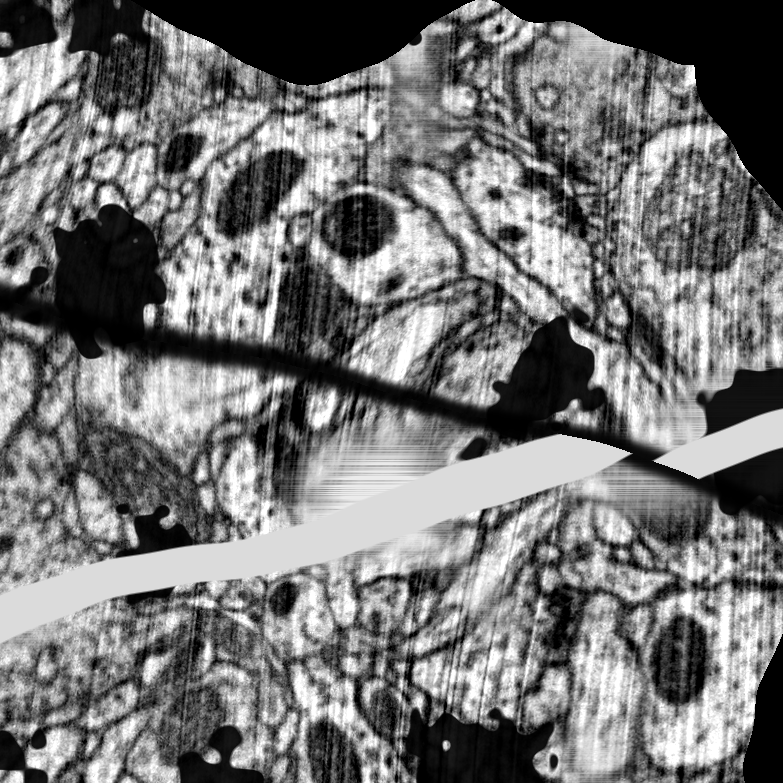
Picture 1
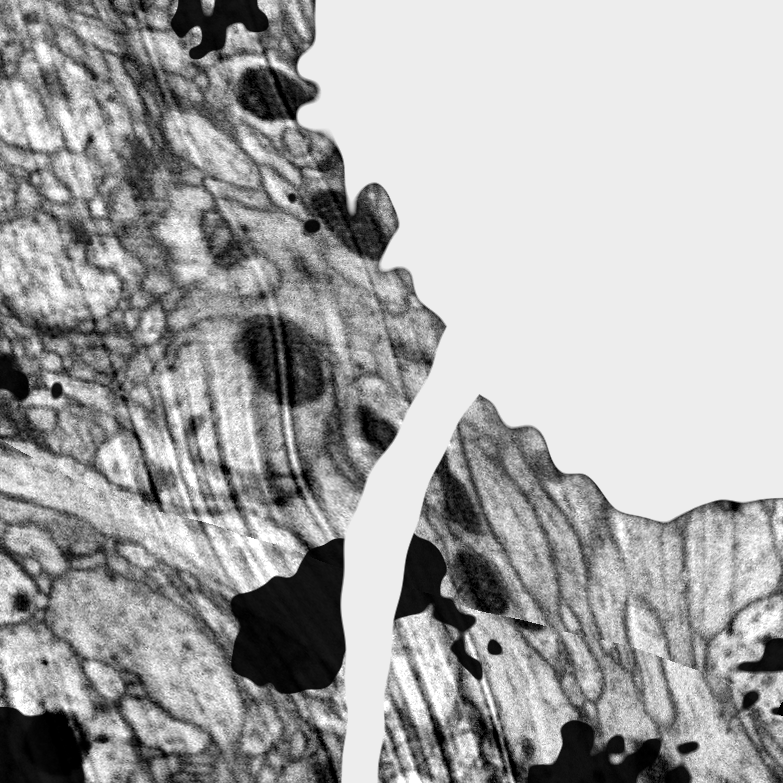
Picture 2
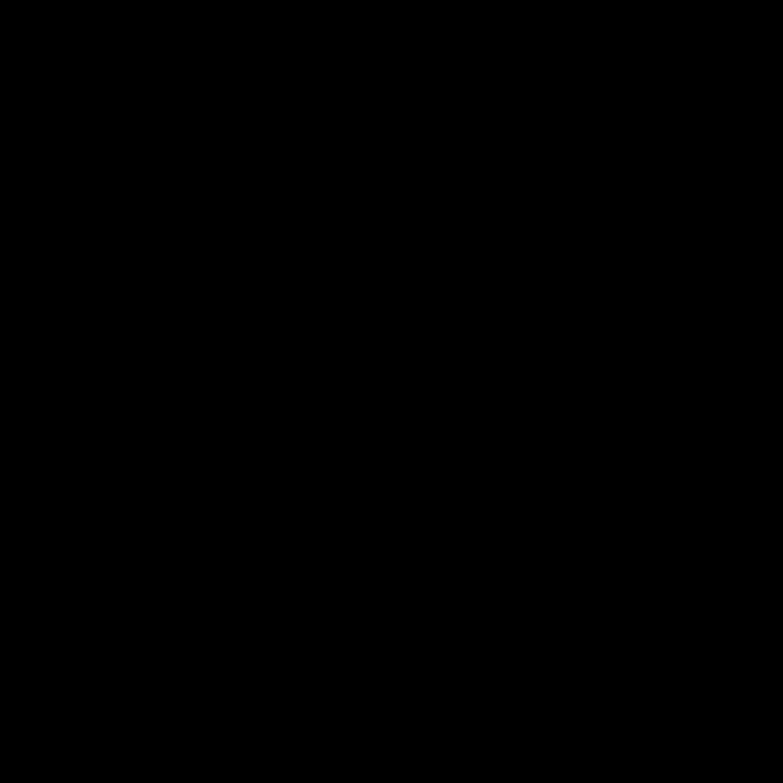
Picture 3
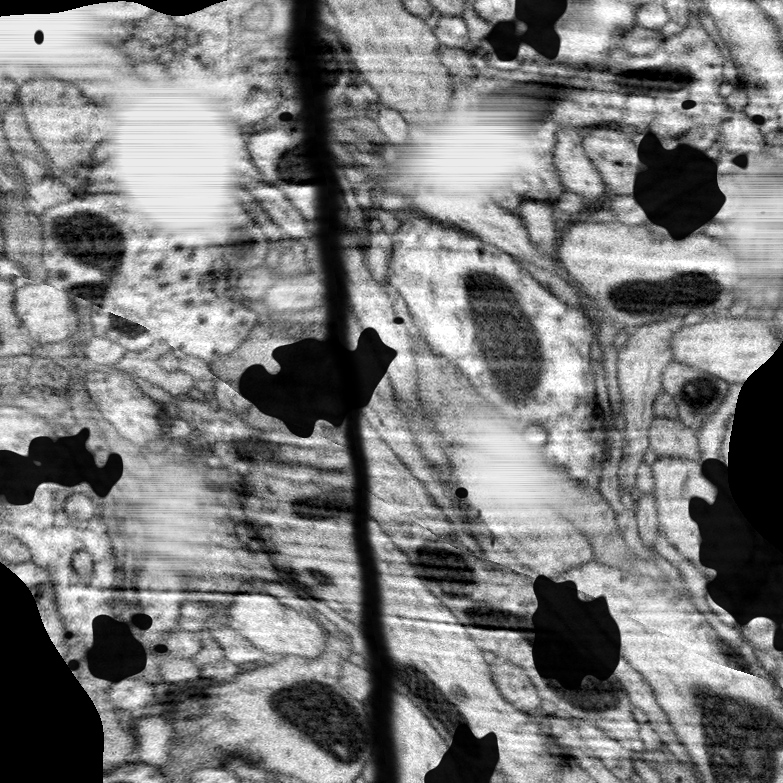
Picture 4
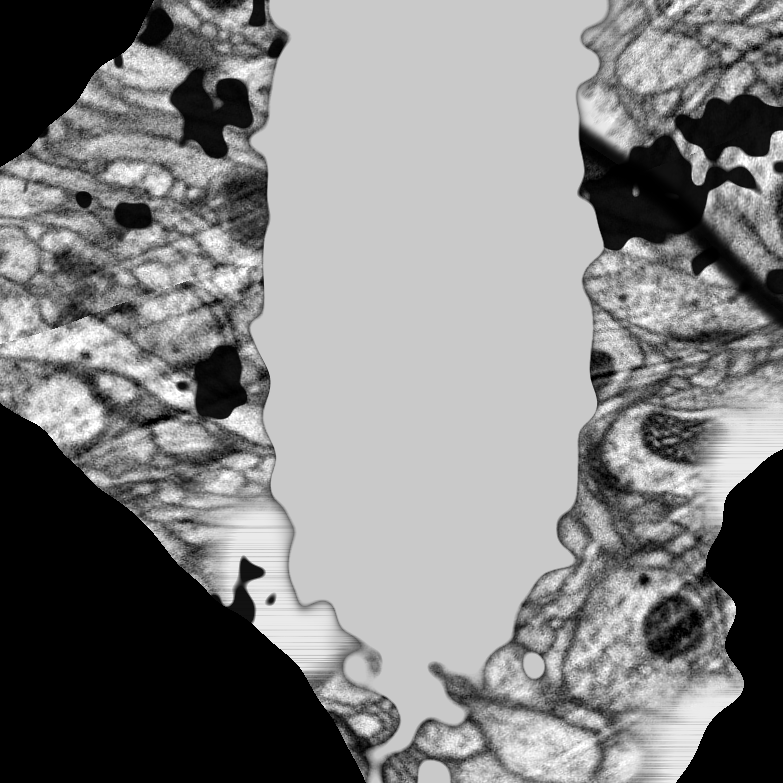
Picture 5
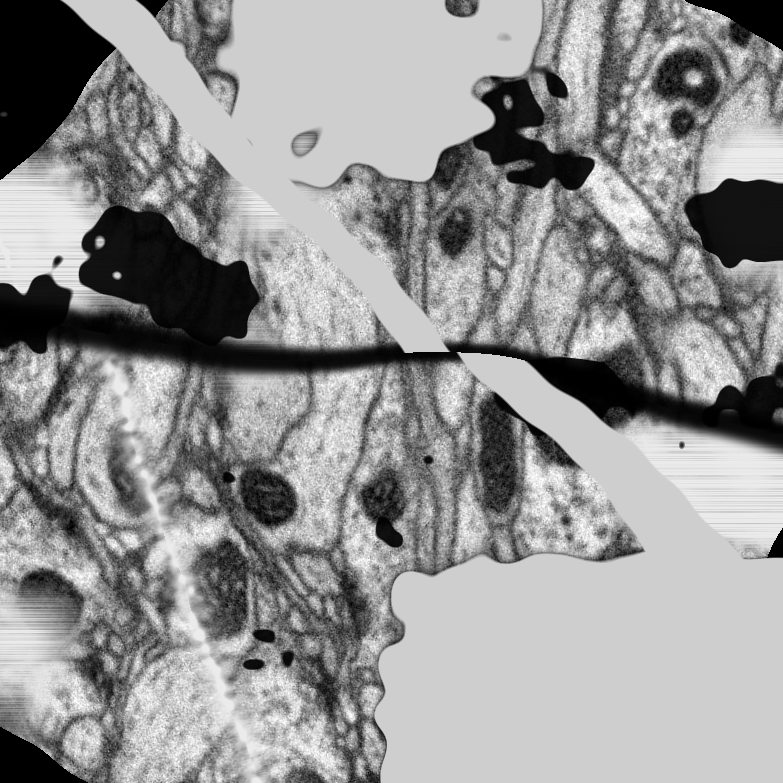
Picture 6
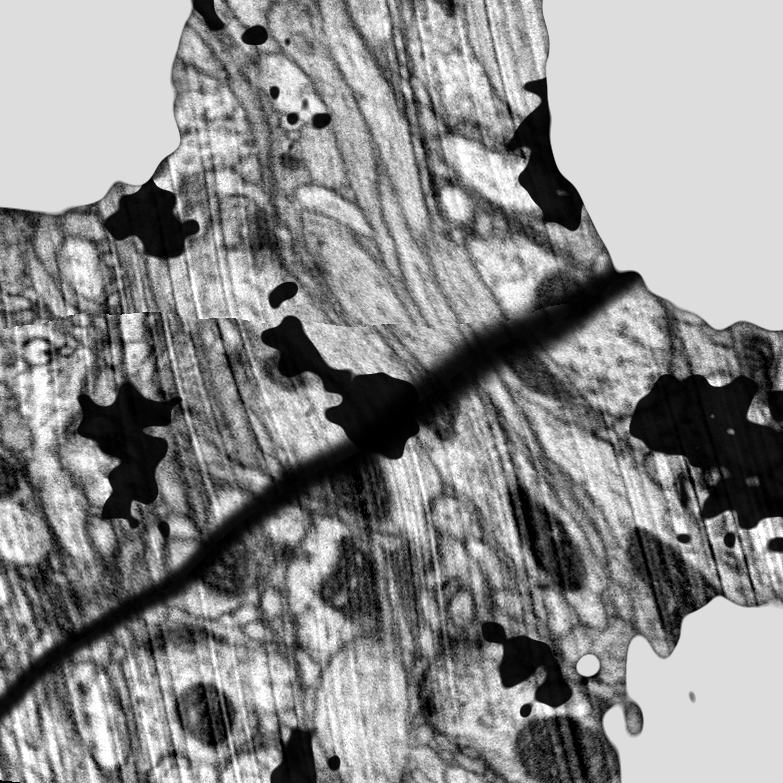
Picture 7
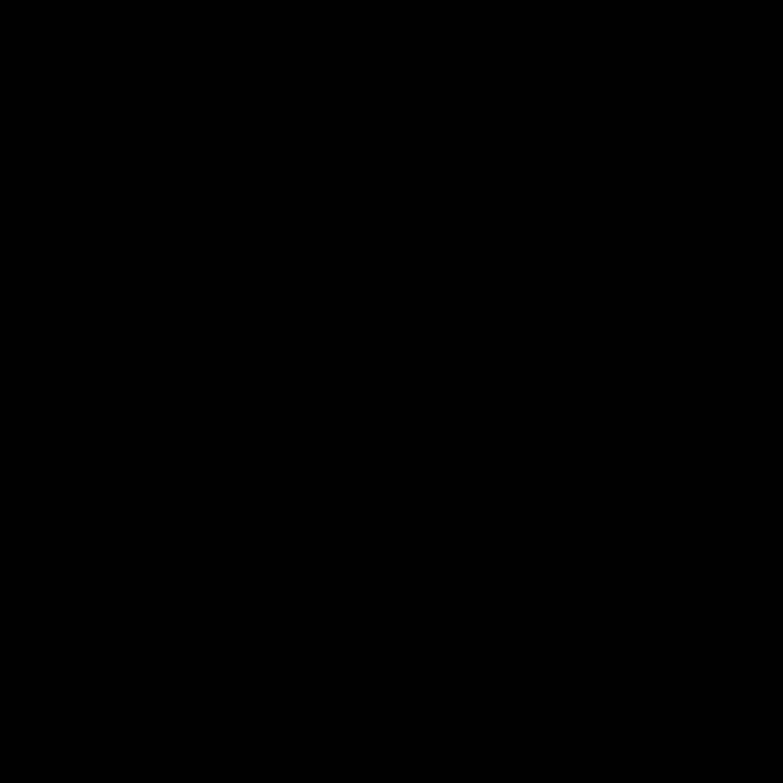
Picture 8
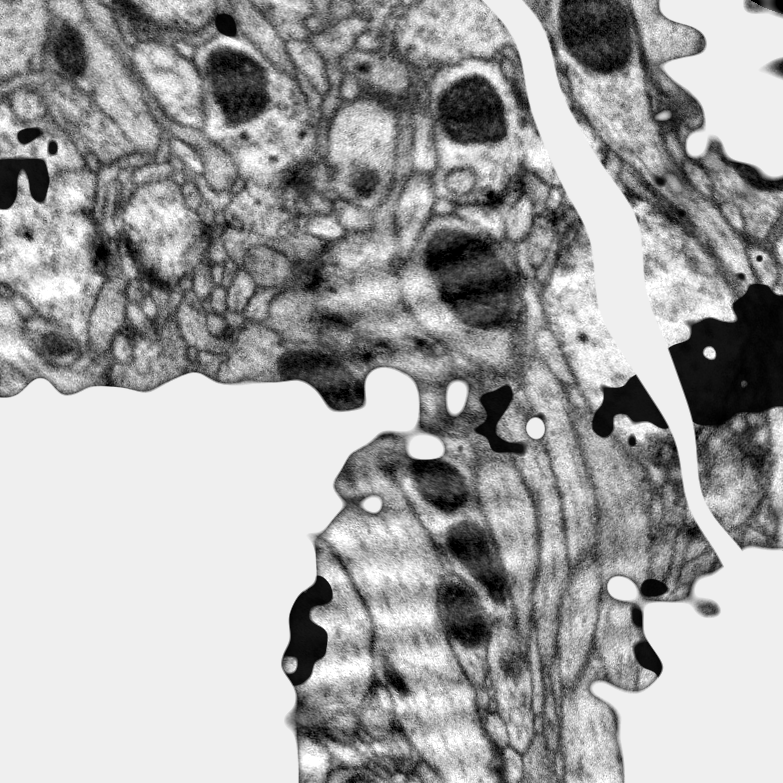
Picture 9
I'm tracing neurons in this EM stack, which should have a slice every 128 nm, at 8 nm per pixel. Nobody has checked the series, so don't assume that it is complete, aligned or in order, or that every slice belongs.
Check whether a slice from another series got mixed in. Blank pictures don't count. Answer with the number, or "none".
1

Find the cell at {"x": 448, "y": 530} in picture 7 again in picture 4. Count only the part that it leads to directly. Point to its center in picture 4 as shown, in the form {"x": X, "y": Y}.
{"x": 513, "y": 683}

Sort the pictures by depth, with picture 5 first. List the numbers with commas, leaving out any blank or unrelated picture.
5, 6, 7, 4, 9, 2

